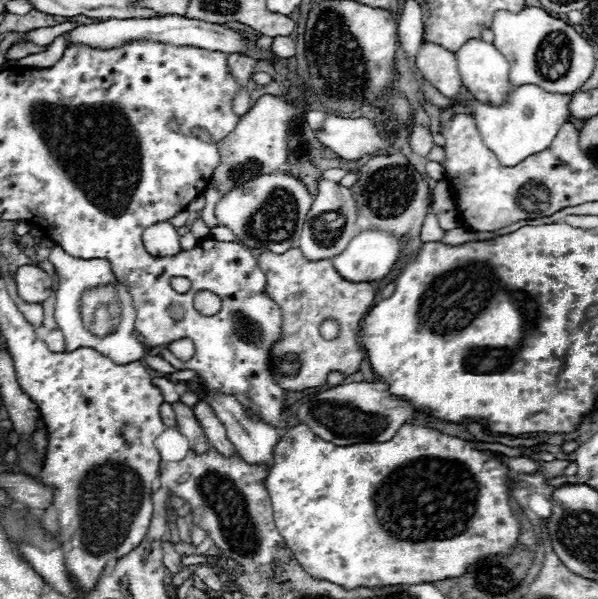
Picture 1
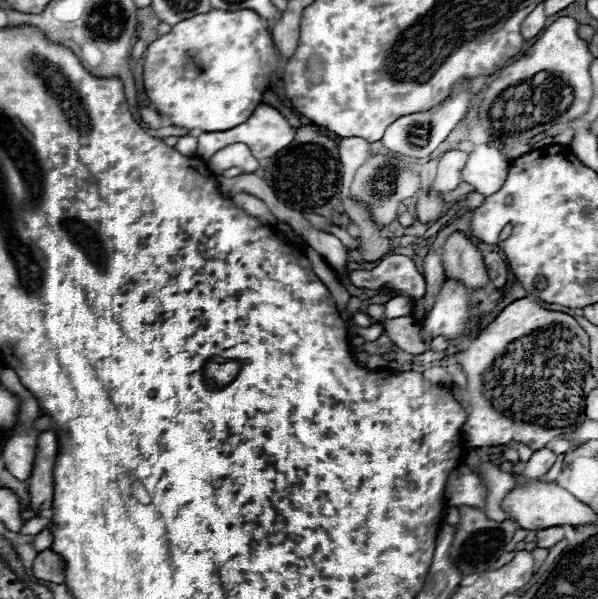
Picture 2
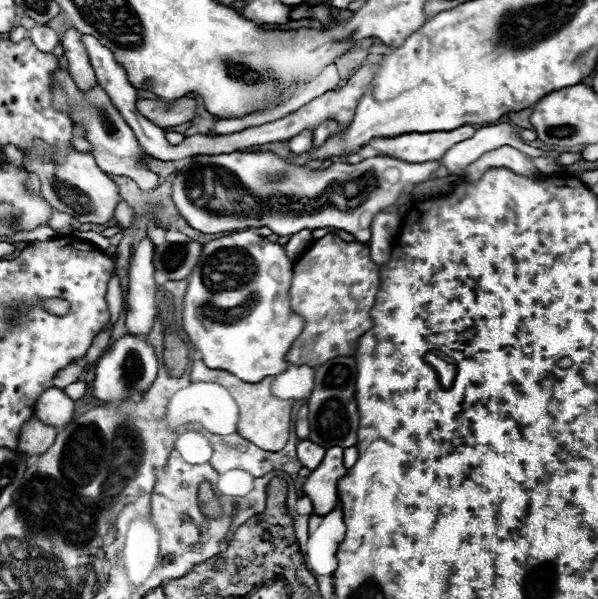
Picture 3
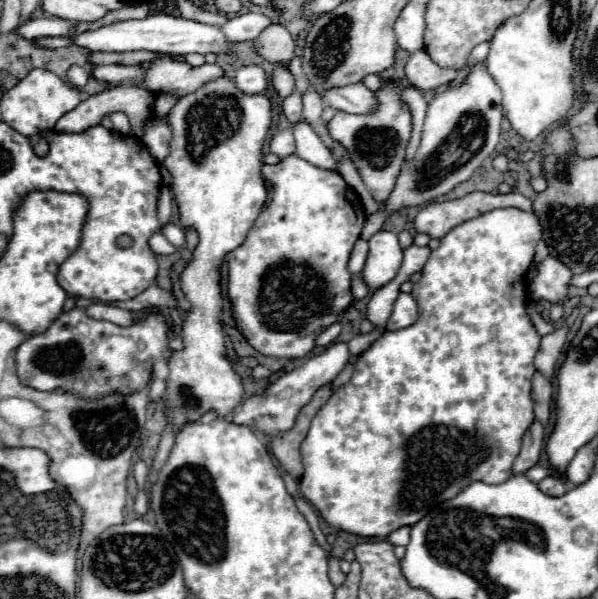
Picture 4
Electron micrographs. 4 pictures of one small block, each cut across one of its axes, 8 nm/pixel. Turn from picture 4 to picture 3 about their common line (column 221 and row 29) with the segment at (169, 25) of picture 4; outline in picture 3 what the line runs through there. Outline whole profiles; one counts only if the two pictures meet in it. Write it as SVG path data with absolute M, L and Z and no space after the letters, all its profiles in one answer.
M36 24L34 30L28 32L28 38L34 42L34 46L36 46L40 52L52 52L54 46L60 42L58 34L56 34L52 28L44 26L44 24Z

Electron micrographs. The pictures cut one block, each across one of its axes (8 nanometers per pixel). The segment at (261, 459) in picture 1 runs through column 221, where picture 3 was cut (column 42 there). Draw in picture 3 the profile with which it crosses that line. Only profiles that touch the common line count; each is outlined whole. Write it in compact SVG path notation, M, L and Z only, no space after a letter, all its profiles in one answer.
M60 388L44 390L34 406L34 414L44 424L62 428L74 418L74 400L68 398Z

